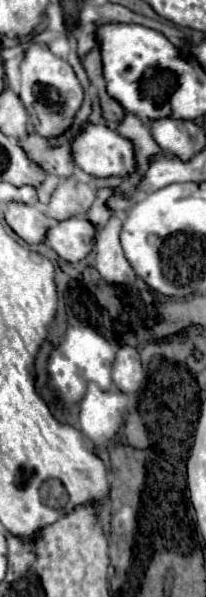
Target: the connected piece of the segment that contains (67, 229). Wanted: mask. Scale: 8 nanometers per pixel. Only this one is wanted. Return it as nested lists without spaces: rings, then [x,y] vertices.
[[[80,216],[68,218],[48,228],[46,242],[60,258],[68,262],[78,262],[88,256],[94,246],[94,226]]]

